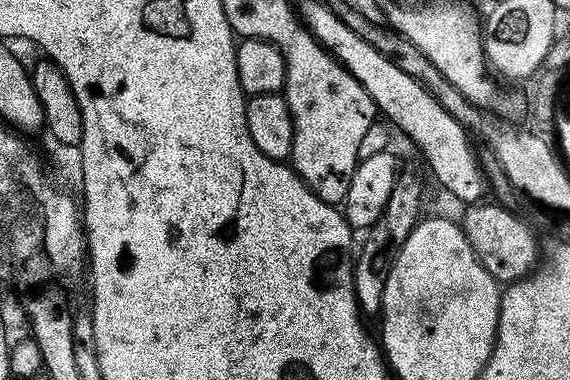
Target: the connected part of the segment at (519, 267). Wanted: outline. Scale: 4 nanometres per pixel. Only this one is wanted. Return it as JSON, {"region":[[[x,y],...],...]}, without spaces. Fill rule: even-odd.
{"region":[[[479,201],[471,203],[465,208],[466,211],[460,218],[460,226],[464,237],[468,241],[468,245],[472,249],[472,253],[476,253],[476,257],[480,261],[480,265],[484,265],[484,269],[488,269],[488,273],[498,282],[499,285],[509,285],[516,283],[520,279],[525,279],[535,267],[540,263],[540,239],[534,236],[534,231],[517,215],[514,211],[509,211],[506,207],[501,207],[498,203],[488,203],[489,201]]]}

